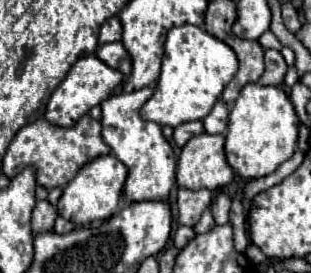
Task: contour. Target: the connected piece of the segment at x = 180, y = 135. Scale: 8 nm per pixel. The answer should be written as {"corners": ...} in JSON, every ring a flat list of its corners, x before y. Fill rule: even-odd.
{"corners":[[186,122,186,124,180,124,178,128,174,128,174,134,172,134,172,138,174,138,174,144,178,146,178,148,182,148,192,136,198,136,198,134,202,134,204,132,204,128,202,128,202,122]]}

